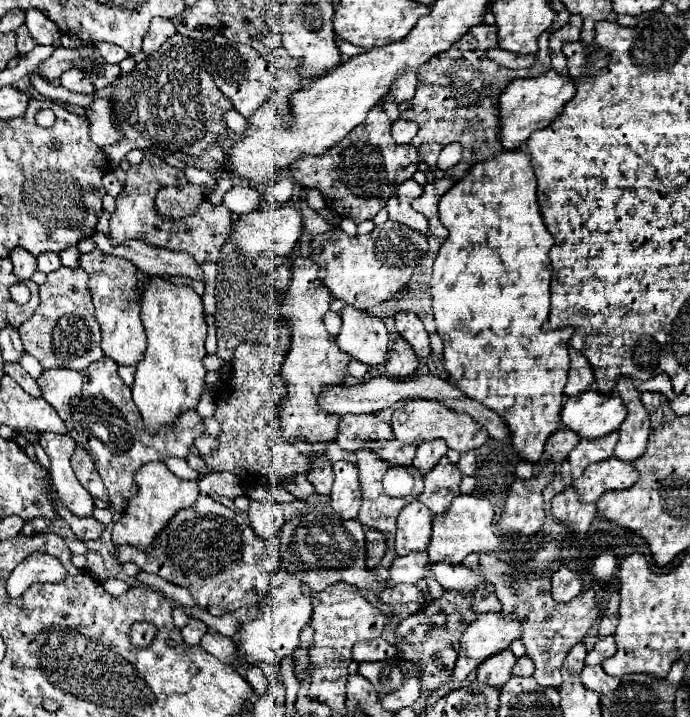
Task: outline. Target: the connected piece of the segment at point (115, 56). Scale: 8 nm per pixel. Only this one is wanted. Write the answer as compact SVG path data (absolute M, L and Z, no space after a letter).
M94 43L93 44L100 53L102 57L108 61L108 63L120 63L122 59L128 57L128 51L124 51L120 45L112 45L112 43Z

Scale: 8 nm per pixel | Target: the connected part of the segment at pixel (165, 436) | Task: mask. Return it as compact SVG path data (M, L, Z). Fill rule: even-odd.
M24 351L20 365L32 377L38 377L36 383L42 391L42 397L58 411L68 433L76 439L76 445L92 453L96 469L110 495L108 507L114 511L124 511L128 497L136 493L132 475L136 469L140 469L140 465L150 461L164 461L166 457L186 457L194 441L204 431L202 417L194 409L188 409L188 413L184 411L180 417L176 417L176 425L148 433L144 419L132 401L130 387L118 377L118 363L110 357L102 357L84 371L72 371L64 367L42 371L42 365L38 365L38 361Z

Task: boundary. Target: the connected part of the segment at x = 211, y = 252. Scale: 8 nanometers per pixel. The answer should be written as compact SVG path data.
M150 155L150 157L144 157L142 163L132 165L126 171L126 175L128 177L126 177L122 195L116 197L116 209L110 217L110 235L114 239L114 245L126 239L142 239L144 243L150 243L156 247L166 247L172 251L186 251L198 263L218 261L218 251L224 239L228 237L228 229L230 229L230 211L224 205L212 205L208 199L204 199L194 215L168 221L156 213L154 199L162 187L170 187L170 185L184 187L188 183L184 171L168 165L164 159L156 155Z

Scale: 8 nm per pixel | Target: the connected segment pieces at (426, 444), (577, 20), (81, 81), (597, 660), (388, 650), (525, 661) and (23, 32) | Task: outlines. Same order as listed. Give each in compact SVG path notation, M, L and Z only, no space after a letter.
M430 439L430 441L422 441L418 445L418 453L412 461L414 467L420 467L422 473L428 471L440 457L444 457L448 451L448 445L444 439Z
M570 15L568 23L562 25L556 35L562 39L562 41L578 41L580 39L580 33L582 33L582 15Z
M70 69L60 77L62 87L66 87L72 93L82 93L82 95L92 95L94 93L94 85L88 81L88 77L78 71L78 69Z
M612 635L602 637L594 645L594 649L586 655L586 665L602 665L602 661L608 659L608 657L612 657L614 653L616 653L616 641L614 641L614 637Z
M372 639L366 643L356 643L352 649L352 657L354 661L362 663L362 661L386 661L398 655L398 647L388 643L386 639Z
M520 657L514 665L514 675L532 675L534 673L534 665L532 665L532 659L530 657Z
M26 25L18 27L18 29L16 29L16 35L18 35L16 45L18 45L18 53L20 53L20 55L26 55L26 53L30 53L30 51L36 47L36 41L30 37Z

